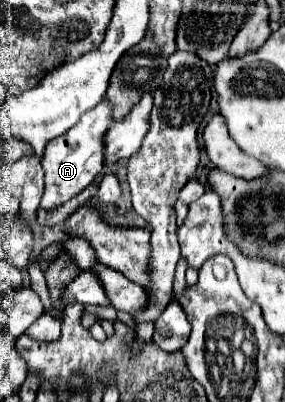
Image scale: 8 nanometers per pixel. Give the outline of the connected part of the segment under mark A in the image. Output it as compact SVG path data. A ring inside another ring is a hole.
M102 99L94 109L90 109L88 113L84 113L78 121L78 125L74 125L74 129L70 129L68 133L64 133L62 137L56 137L54 141L50 141L50 145L46 147L44 159L42 159L42 167L46 171L46 191L44 197L40 201L40 209L44 211L52 211L60 205L64 205L66 201L78 197L102 171L102 161L104 161L104 145L102 145L102 137L106 133L106 129L110 127L110 123L114 123L112 119L112 105L108 99Z

